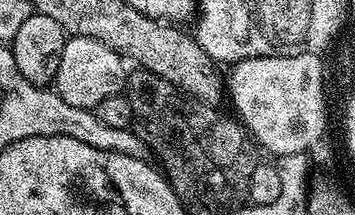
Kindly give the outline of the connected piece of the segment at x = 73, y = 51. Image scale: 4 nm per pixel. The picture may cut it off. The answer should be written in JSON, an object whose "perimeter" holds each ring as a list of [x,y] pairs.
{"perimeter":[[[71,36],[65,41],[60,55],[60,64],[54,80],[54,90],[66,101],[66,105],[74,105],[74,109],[87,111],[99,108],[99,103],[107,101],[124,87],[128,79],[128,71],[124,68],[125,60],[121,55],[102,41],[94,37]]]}

